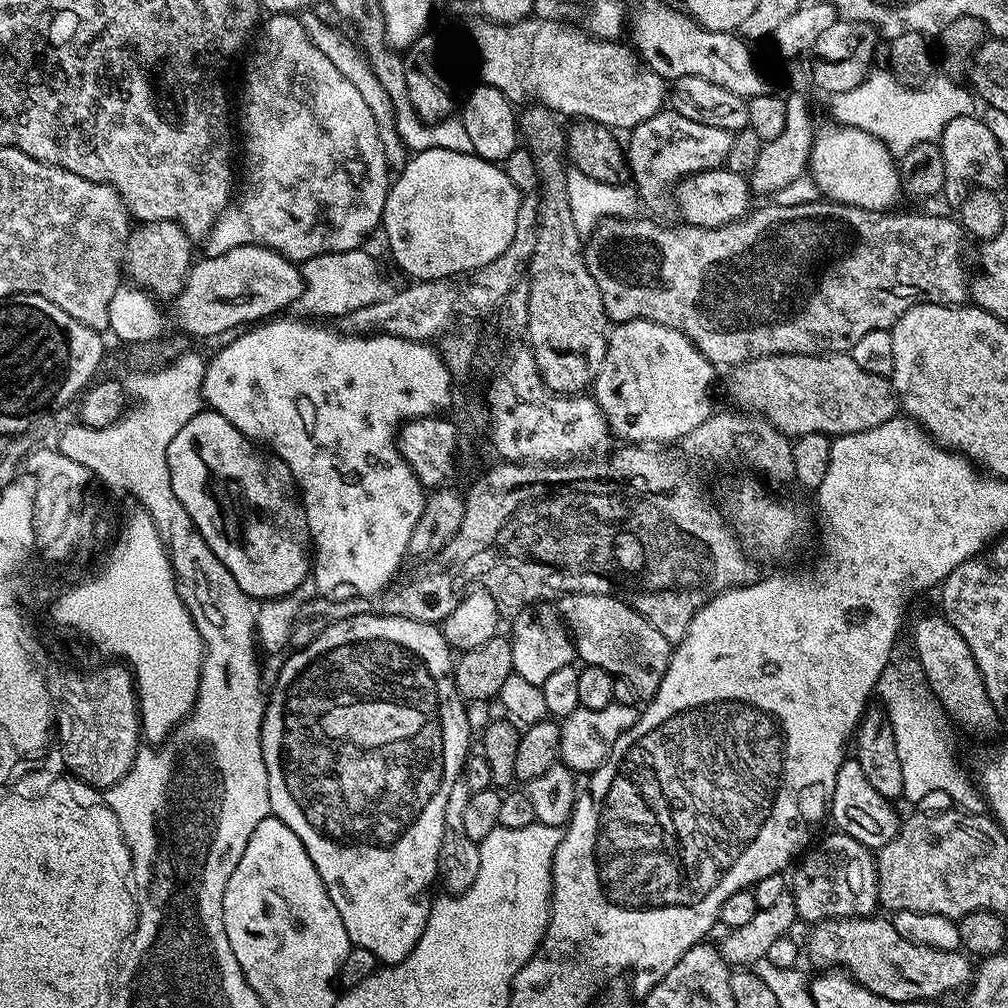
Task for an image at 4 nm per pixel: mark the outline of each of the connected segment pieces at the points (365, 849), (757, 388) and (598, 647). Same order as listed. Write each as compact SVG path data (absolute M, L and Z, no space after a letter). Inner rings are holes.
M375 611L373 612L364 612L361 616L348 616L345 620L333 619L331 622L328 622L333 622L333 624L326 625L301 652L294 653L292 657L289 655L285 659L281 673L278 674L277 684L274 685L266 696L264 721L262 722L262 738L260 741L262 742L262 758L266 762L266 778L268 779L270 806L272 807L271 815L284 822L301 839L302 846L306 846L306 854L310 854L310 862L314 862L314 866L318 870L318 874L322 878L322 882L326 886L326 890L330 894L334 906L338 906L338 914L342 918L342 926L346 926L349 945L361 948L362 950L370 950L370 954L374 954L381 965L387 966L389 964L397 964L406 959L414 950L418 938L422 938L422 930L426 930L426 922L428 921L430 911L430 896L427 896L424 891L431 884L435 885L438 880L436 867L438 866L438 854L442 846L446 802L450 802L450 790L461 779L464 770L464 761L468 759L470 749L468 749L468 712L464 709L466 707L465 701L462 699L460 691L456 688L454 652L453 649L449 648L443 631L437 625L429 624L428 621L412 620L409 617L385 616L383 614L377 614Z
M834 352L822 356L759 356L737 364L731 369L732 384L738 391L748 388L747 411L763 416L782 435L795 438L802 434L822 434L829 438L844 436L848 432L870 430L874 426L882 426L882 422L893 419L898 412L896 392L892 389L892 381L887 376L870 374L862 370L858 362L854 362L851 354Z
M565 592L555 601L554 607L571 635L577 657L581 661L584 659L585 665L602 666L602 670L611 676L630 682L641 701L652 700L654 694L658 694L658 686L662 686L674 646L623 598Z

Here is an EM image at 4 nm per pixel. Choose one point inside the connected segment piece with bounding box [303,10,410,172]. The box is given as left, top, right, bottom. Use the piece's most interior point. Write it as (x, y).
(342, 52)

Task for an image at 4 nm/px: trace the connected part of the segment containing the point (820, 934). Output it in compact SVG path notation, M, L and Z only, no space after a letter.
M880 914L822 920L807 930L808 941L803 941L802 948L816 970L846 970L857 984L887 1000L931 1002L959 988L967 989L974 975L973 961L963 951L918 946L902 938L891 919L883 920Z

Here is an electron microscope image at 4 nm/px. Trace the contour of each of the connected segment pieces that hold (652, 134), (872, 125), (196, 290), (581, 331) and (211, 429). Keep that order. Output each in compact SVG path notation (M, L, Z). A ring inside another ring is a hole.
M661 110L654 118L646 118L646 122L631 129L629 136L632 137L628 144L626 140L626 164L630 176L632 172L637 186L656 200L663 198L668 183L670 188L673 182L685 176L721 167L734 139L733 133L718 130L718 126L702 126L702 122L682 118L682 114L671 110Z
M873 70L861 84L854 86L854 90L831 93L831 117L839 124L860 128L878 138L889 152L903 154L919 144L939 141L944 128L954 122L954 118L973 115L973 93L955 79L944 78L941 81L941 84L932 82L925 87L907 88L899 83L891 71Z
M243 244L209 257L193 263L187 284L174 297L176 316L192 336L211 338L231 328L267 321L283 313L283 308L291 309L304 289L299 267L272 248Z
M533 103L525 112L521 111L518 116L518 132L522 137L523 143L526 145L528 152L534 158L534 166L540 172L539 195L542 197L540 201L540 211L538 212L538 242L534 242L534 254L528 259L528 267L526 269L526 284L529 290L529 320L526 327L527 343L530 345L536 365L540 371L540 377L545 386L552 392L562 392L565 394L580 394L585 390L591 389L596 382L598 370L602 370L602 362L606 358L606 350L608 349L608 333L610 331L610 321L604 314L604 303L602 302L602 294L598 290L598 286L594 282L594 278L590 274L590 270L584 264L584 245L582 234L578 230L578 226L574 226L574 214L570 210L570 202L568 201L568 173L566 167L566 132L560 123L561 117L553 112L551 108L544 107L543 104Z
M211 410L190 418L168 447L176 500L186 506L186 514L218 562L257 602L290 594L310 574L308 523L290 466L259 450L264 451Z

